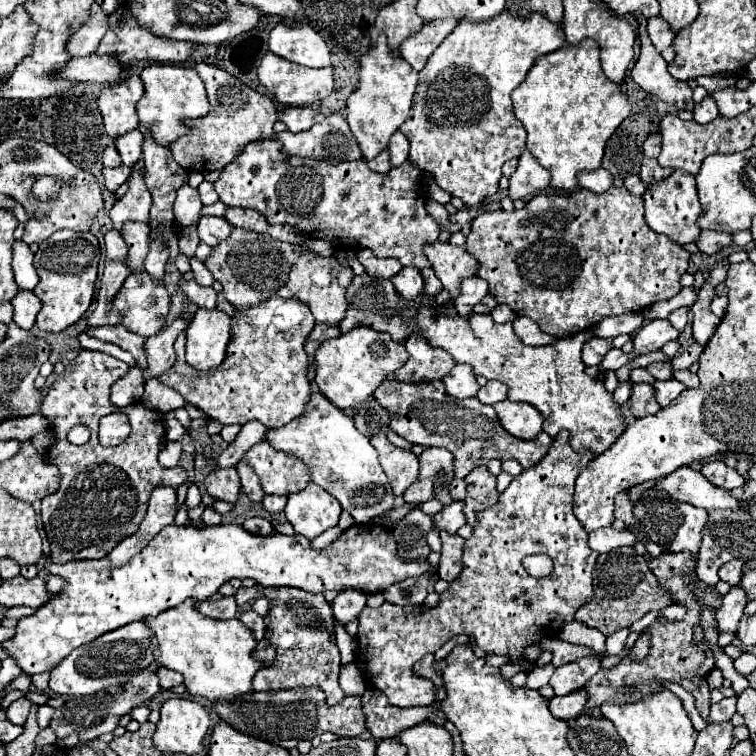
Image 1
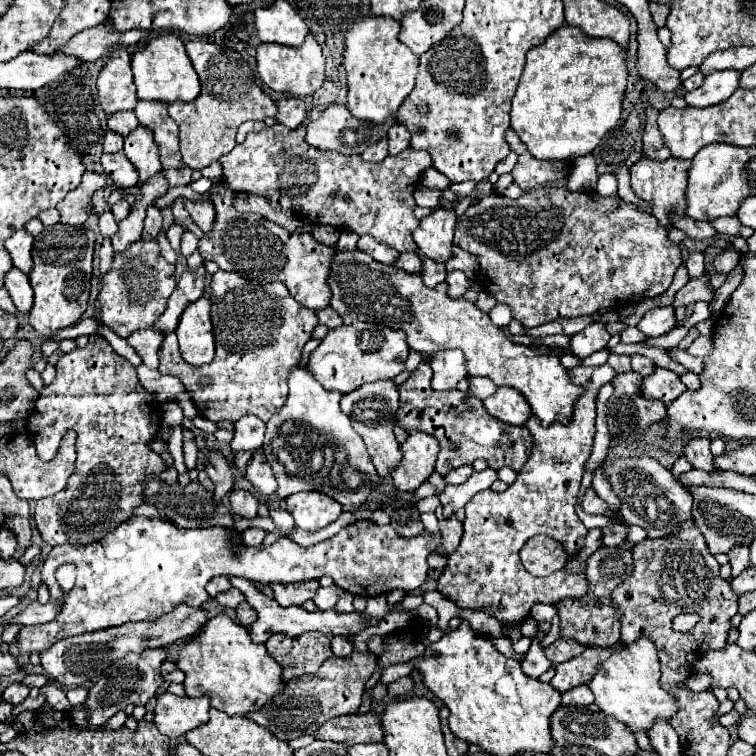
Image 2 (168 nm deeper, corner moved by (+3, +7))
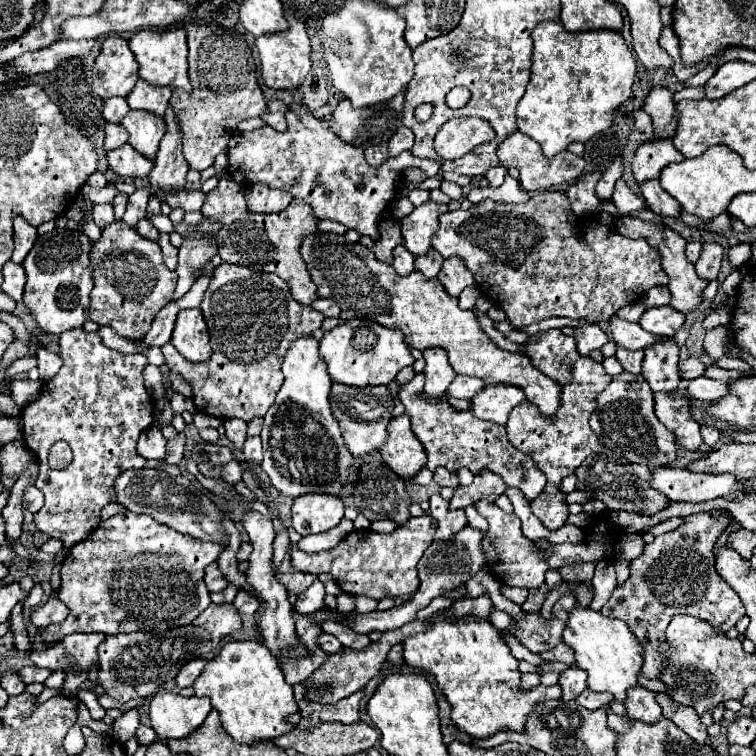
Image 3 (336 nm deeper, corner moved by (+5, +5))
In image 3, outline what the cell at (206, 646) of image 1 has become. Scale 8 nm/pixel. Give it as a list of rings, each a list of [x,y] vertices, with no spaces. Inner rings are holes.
[[[228,641],[212,659],[206,661],[206,667],[202,675],[194,681],[194,695],[196,697],[210,697],[212,707],[220,713],[222,725],[232,739],[240,743],[252,743],[252,741],[262,741],[262,739],[274,739],[282,733],[288,733],[292,727],[286,725],[288,713],[296,713],[298,705],[294,699],[292,685],[284,681],[284,675],[276,663],[276,657],[272,657],[270,649],[266,645],[256,643],[256,641]]]

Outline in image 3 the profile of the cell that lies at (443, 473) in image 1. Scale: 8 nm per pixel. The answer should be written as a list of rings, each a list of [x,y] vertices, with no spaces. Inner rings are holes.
[[[394,417],[388,425],[388,441],[380,449],[386,465],[402,479],[414,479],[414,475],[426,465],[428,457],[418,437],[410,429],[410,417]]]

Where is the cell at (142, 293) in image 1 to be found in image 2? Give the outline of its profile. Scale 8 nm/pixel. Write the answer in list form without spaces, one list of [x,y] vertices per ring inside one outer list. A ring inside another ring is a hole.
[[[140,239],[132,243],[124,255],[114,255],[112,267],[102,279],[102,289],[98,293],[100,321],[118,337],[126,339],[130,333],[154,325],[154,321],[166,311],[166,301],[174,289],[176,267],[160,255],[160,247],[154,239]]]

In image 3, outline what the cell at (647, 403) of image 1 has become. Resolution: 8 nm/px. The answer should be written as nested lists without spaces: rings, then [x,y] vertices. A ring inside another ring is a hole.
[[[626,371],[616,375],[596,401],[598,405],[590,417],[590,427],[608,449],[628,461],[650,465],[650,469],[670,465],[676,459],[674,435],[654,415],[654,395],[642,375]]]

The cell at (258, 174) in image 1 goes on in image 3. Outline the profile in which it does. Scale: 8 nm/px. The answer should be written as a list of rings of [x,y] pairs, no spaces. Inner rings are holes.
[[[304,107],[288,113],[288,129],[284,133],[258,131],[256,137],[244,137],[244,133],[242,133],[240,141],[228,149],[228,173],[240,185],[264,183],[272,189],[284,189],[284,191],[292,193],[292,197],[306,201],[318,219],[338,221],[338,223],[346,225],[348,229],[356,229],[360,235],[372,237],[374,241],[380,241],[380,221],[386,213],[386,203],[390,205],[396,199],[398,185],[404,177],[404,169],[408,169],[408,167],[420,167],[428,177],[434,177],[440,171],[438,161],[420,159],[420,157],[412,155],[410,151],[406,151],[398,157],[390,157],[388,161],[384,161],[378,167],[370,167],[364,159],[362,149],[346,145],[344,141],[338,141],[338,137],[334,137],[334,133],[330,131],[330,127],[324,121],[312,117],[312,113]]]

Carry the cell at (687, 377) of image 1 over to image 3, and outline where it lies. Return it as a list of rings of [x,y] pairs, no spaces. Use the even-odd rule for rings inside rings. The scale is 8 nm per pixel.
[[[696,377],[688,381],[686,393],[696,401],[716,401],[718,397],[726,395],[726,383],[706,377]]]

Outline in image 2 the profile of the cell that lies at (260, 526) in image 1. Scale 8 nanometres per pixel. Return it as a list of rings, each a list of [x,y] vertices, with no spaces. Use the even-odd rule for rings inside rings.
[[[246,529],[242,533],[242,541],[246,543],[246,547],[258,547],[264,537],[266,537],[264,529]]]

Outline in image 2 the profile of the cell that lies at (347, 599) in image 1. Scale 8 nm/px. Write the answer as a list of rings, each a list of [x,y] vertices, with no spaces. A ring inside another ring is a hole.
[[[330,585],[330,587],[320,587],[318,591],[316,591],[316,595],[314,595],[314,603],[316,603],[316,607],[318,609],[322,609],[322,611],[326,611],[326,609],[334,609],[334,605],[336,605],[336,601],[338,601],[338,597],[342,595],[344,591],[340,589],[340,587],[336,587],[336,585]]]

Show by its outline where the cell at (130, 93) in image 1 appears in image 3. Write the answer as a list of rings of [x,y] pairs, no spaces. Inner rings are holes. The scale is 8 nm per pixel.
[[[108,37],[102,43],[102,51],[94,63],[94,93],[106,101],[112,97],[128,97],[138,81],[138,61],[134,61],[134,55],[130,53],[128,41],[124,37]]]

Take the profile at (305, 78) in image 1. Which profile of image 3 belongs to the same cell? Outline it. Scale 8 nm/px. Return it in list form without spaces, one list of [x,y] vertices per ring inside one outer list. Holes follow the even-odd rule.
[[[286,13],[286,19],[290,23],[286,33],[270,35],[270,37],[258,37],[256,47],[258,47],[258,55],[260,55],[260,63],[262,63],[264,85],[272,87],[272,89],[292,91],[292,89],[298,89],[300,83],[304,81],[304,77],[310,73],[312,61],[310,61],[310,39],[306,35],[304,23],[300,23],[290,13]]]

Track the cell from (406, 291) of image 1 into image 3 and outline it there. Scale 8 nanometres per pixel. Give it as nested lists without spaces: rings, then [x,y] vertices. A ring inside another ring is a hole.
[[[398,245],[394,249],[394,265],[398,275],[408,275],[414,271],[414,255],[404,247],[404,245]]]

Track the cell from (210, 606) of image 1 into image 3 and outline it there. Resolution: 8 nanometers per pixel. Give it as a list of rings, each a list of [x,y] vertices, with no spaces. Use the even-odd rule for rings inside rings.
[[[72,633],[62,641],[48,645],[44,651],[30,653],[30,659],[36,667],[44,667],[50,671],[64,671],[64,695],[74,697],[78,687],[88,679],[92,667],[98,663],[98,647],[104,643],[106,635],[102,633]]]

